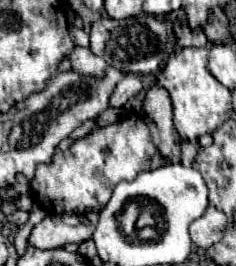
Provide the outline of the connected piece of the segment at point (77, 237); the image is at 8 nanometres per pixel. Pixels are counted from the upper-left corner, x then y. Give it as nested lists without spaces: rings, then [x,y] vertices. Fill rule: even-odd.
[[[98,213],[88,215],[46,215],[46,219],[32,227],[28,245],[36,249],[58,249],[68,243],[82,243],[92,237]]]

